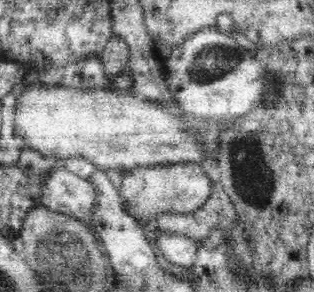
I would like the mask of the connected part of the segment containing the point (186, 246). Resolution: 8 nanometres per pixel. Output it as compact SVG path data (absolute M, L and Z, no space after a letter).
M157 230L156 246L162 256L176 266L191 268L197 257L197 242L183 234Z

